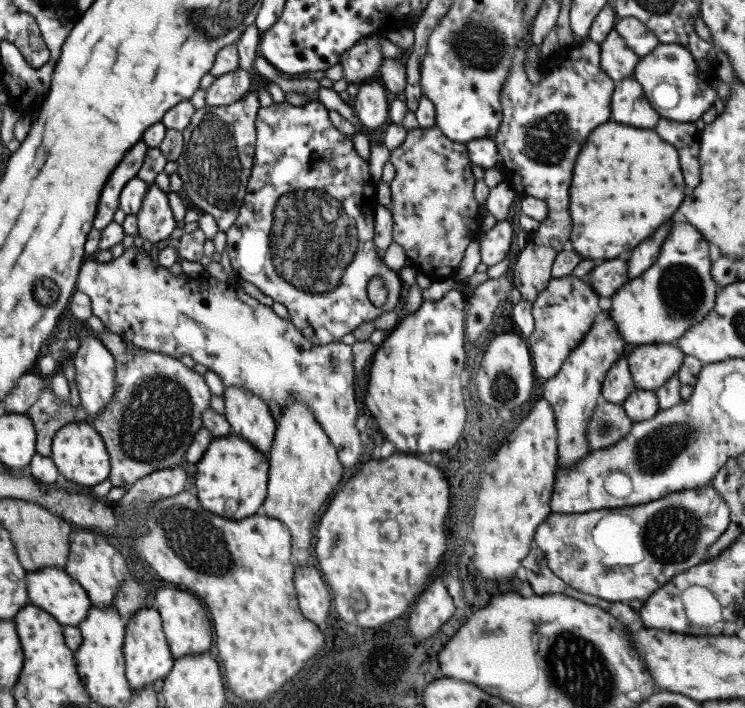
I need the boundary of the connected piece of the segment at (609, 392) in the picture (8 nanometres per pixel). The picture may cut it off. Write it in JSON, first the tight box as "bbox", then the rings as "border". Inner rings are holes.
{"bbox":[600,358,634,405],"border":[[[619,358],[605,374],[600,391],[601,400],[621,405],[633,390],[634,385],[627,362]]]}

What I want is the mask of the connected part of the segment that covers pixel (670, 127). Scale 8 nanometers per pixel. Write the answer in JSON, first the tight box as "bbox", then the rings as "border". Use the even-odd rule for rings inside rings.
{"bbox":[653,118,700,186],"border":[[[661,118],[653,128],[661,140],[667,140],[671,146],[677,148],[681,172],[687,186],[697,186],[700,181],[700,166],[697,158],[700,131],[693,123],[679,124]]]}

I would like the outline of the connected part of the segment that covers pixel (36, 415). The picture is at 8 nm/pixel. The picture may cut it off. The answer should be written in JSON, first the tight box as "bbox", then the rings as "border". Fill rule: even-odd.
{"bbox":[26,386,87,457],"border":[[[43,386],[39,398],[26,412],[36,433],[35,453],[49,457],[51,441],[57,430],[68,423],[87,422],[87,415],[81,403],[74,408],[69,401],[57,399],[50,386]]]}

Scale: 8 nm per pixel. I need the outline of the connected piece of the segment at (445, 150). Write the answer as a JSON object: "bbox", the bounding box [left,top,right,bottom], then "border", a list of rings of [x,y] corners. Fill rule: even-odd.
{"bbox":[388,126,480,281],"border":[[[435,126],[417,127],[407,130],[401,144],[390,151],[388,162],[394,168],[393,179],[388,182],[392,242],[403,248],[406,258],[410,260],[409,266],[431,281],[453,277],[467,245],[477,234],[477,223],[480,220],[478,204],[473,197],[475,180],[466,156],[465,145],[445,138]]]}

